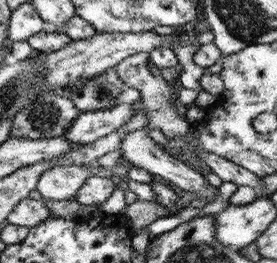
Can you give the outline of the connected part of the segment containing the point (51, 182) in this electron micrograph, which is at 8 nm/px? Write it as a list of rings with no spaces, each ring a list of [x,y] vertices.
[[[56,165],[41,173],[35,189],[43,200],[71,200],[89,176],[105,177],[110,176],[112,172],[113,170],[99,168],[99,166]]]

